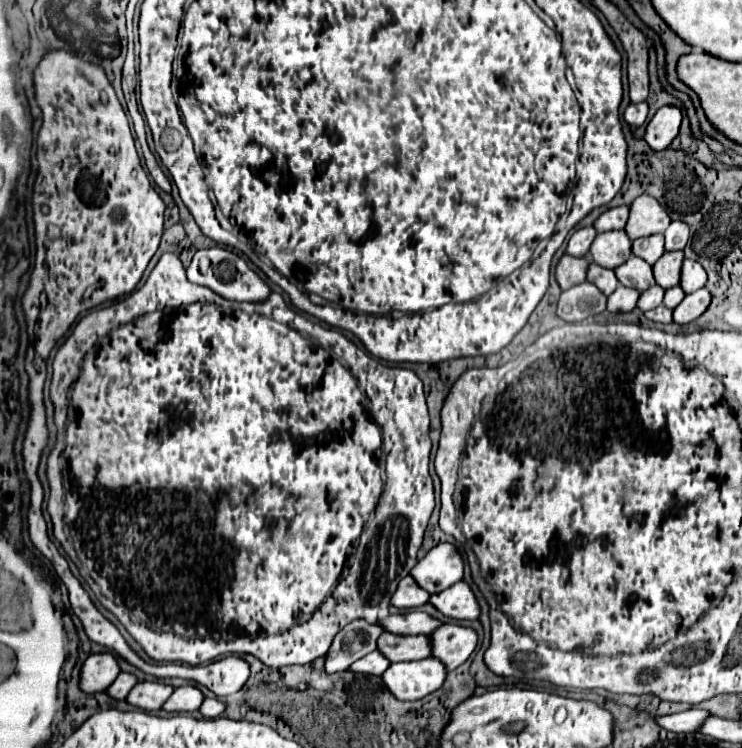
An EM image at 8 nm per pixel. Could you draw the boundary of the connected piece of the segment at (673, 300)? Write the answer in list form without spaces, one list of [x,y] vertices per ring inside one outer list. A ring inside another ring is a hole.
[[[672,287],[672,289],[668,289],[666,295],[664,295],[664,305],[666,305],[668,309],[676,309],[676,305],[678,305],[684,297],[686,297],[686,293],[684,293],[680,287]]]

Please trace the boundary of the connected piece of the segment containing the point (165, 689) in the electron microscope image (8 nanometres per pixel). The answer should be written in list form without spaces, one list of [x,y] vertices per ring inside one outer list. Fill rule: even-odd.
[[[140,681],[136,685],[136,689],[130,691],[126,701],[144,711],[156,711],[164,705],[164,701],[170,697],[170,693],[174,693],[172,685],[156,683],[156,681]]]

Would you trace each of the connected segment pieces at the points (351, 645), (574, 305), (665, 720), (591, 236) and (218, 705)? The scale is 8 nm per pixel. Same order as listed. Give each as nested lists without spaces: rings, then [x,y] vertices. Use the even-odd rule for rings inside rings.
[[[356,619],[348,623],[336,637],[326,655],[326,671],[338,673],[346,671],[354,661],[372,653],[376,649],[376,641],[384,633],[384,627],[374,623],[366,623],[364,619]]]
[[[590,281],[574,285],[568,291],[562,291],[558,301],[558,315],[568,323],[580,323],[590,319],[606,309],[606,295],[596,289]]]
[[[688,709],[676,715],[664,715],[658,719],[658,725],[662,725],[668,731],[698,731],[704,721],[712,717],[704,709]]]
[[[582,227],[578,231],[574,231],[574,235],[568,241],[566,253],[574,255],[574,257],[582,257],[588,253],[592,241],[596,239],[596,229],[594,227]]]
[[[206,699],[206,701],[200,705],[200,713],[202,713],[204,717],[210,717],[210,719],[220,717],[224,711],[226,711],[226,705],[224,705],[222,701],[218,701],[218,699]]]

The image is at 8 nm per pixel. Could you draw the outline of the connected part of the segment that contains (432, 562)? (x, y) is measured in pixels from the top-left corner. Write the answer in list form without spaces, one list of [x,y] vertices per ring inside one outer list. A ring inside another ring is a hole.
[[[438,543],[416,563],[410,575],[430,595],[442,593],[464,577],[464,559],[456,545]]]

